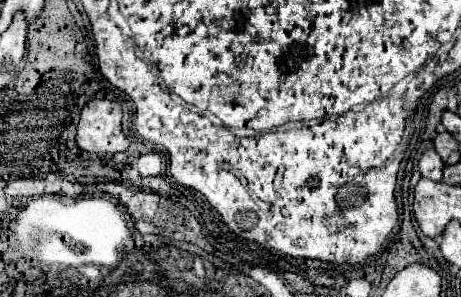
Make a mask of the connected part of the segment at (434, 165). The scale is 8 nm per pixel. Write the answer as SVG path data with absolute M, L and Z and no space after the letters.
M435 148L425 150L423 156L421 156L421 160L419 160L421 176L425 176L425 178L429 178L429 180L435 180L435 182L441 180L441 176L443 176L443 166L445 166L445 164L443 164L443 160L441 160L441 156L437 154Z

